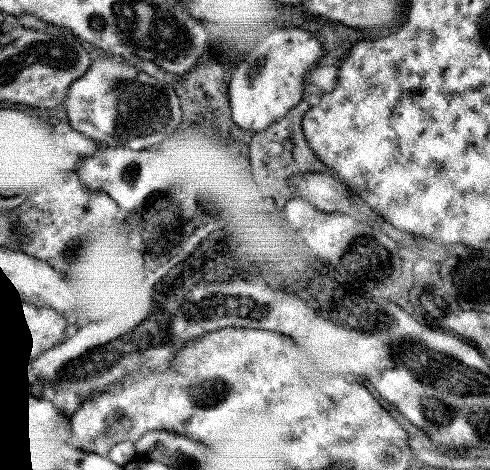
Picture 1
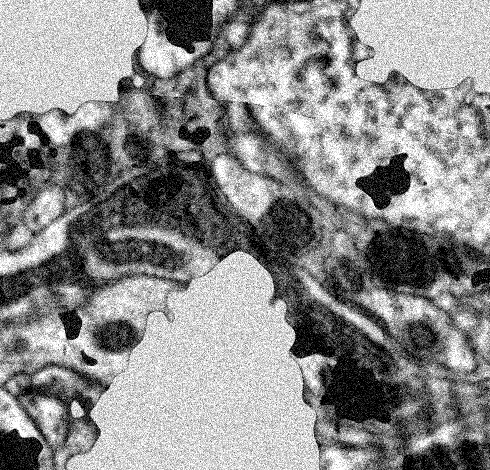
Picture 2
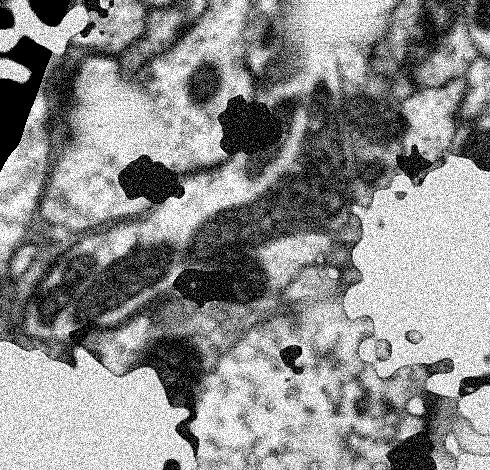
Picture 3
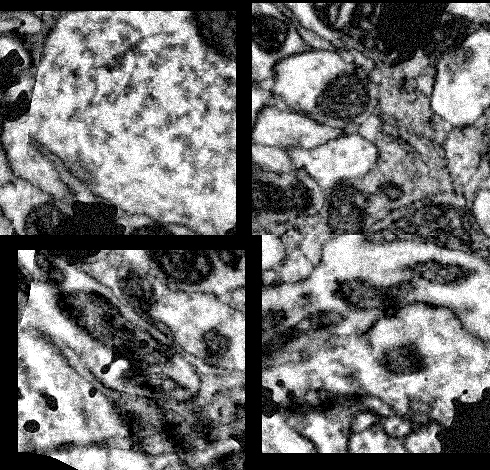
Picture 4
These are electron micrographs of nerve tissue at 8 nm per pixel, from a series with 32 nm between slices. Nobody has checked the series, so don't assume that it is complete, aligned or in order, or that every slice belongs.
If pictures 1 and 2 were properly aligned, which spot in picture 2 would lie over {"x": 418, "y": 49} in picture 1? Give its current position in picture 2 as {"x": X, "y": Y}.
{"x": 330, "y": 16}

